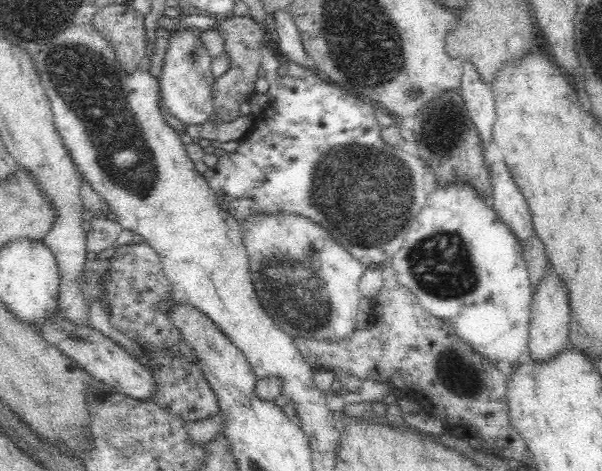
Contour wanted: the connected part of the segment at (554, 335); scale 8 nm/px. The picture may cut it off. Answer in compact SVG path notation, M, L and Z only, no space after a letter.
M547 266L545 275L531 294L528 350L534 361L547 361L569 346L570 301L562 277Z

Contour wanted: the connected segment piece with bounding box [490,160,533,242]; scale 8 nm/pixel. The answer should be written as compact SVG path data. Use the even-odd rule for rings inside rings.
M504 160L494 162L490 172L491 208L514 231L514 235L525 242L533 235L532 213L528 203L512 179L512 173Z

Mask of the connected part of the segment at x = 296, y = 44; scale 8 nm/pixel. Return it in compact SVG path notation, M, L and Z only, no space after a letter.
M285 9L276 10L274 12L276 20L276 31L278 31L279 42L275 43L276 48L280 50L279 56L288 62L295 62L302 68L307 68L309 73L314 73L314 59L306 53L300 32L292 21L292 17Z

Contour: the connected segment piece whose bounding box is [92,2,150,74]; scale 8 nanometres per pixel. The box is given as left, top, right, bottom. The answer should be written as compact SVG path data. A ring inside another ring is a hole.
M112 2L100 8L93 19L93 26L108 39L120 65L132 74L144 56L150 54L146 41L144 15L130 4Z

